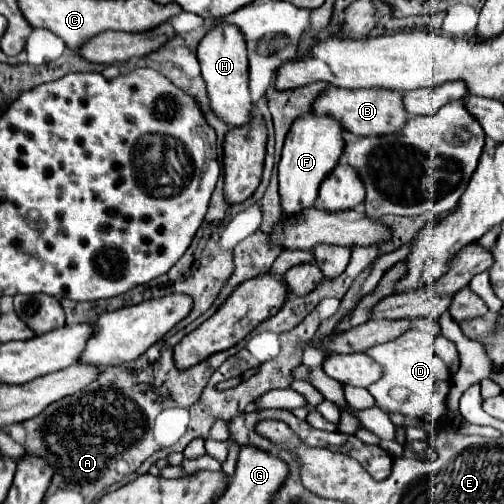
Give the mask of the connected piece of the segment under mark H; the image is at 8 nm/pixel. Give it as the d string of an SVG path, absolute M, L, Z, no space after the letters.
M228 20L218 22L208 30L208 34L198 44L198 60L202 68L202 78L208 88L210 108L220 116L228 126L242 126L250 120L252 100L248 92L248 50L246 38L236 24Z

